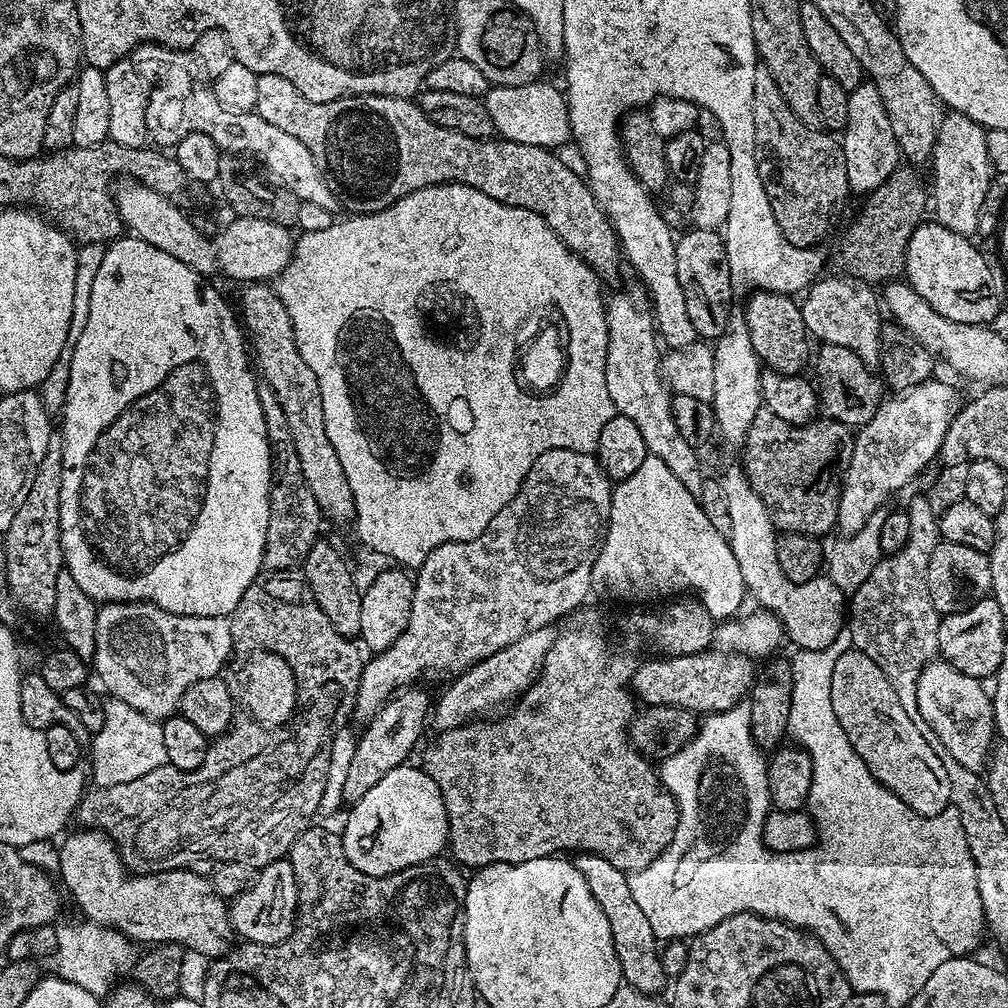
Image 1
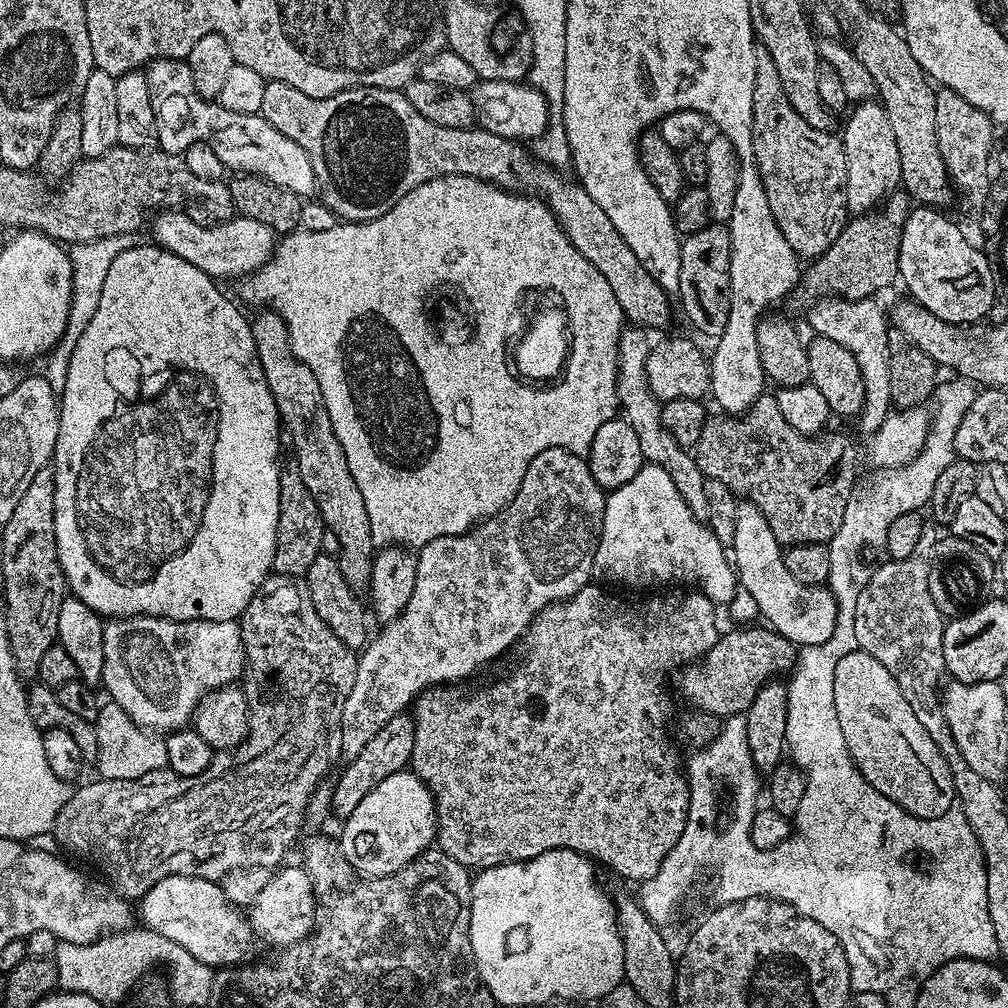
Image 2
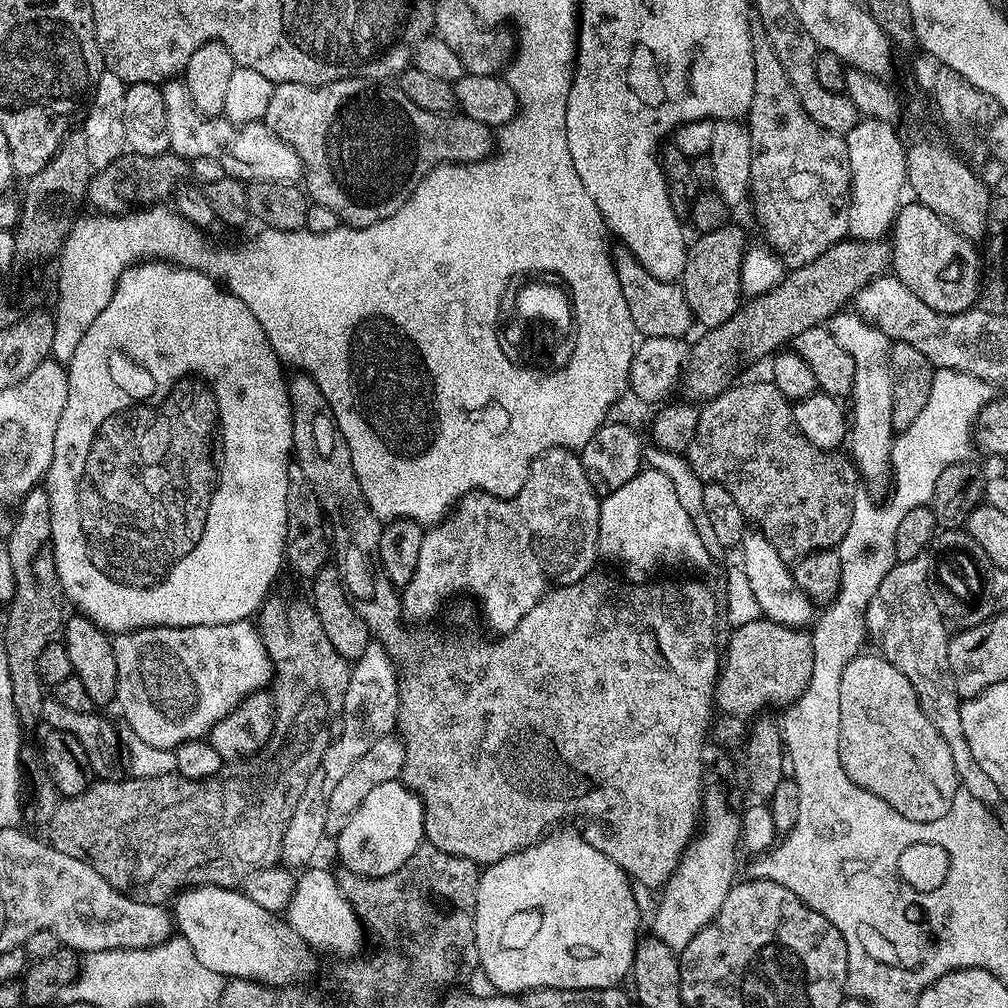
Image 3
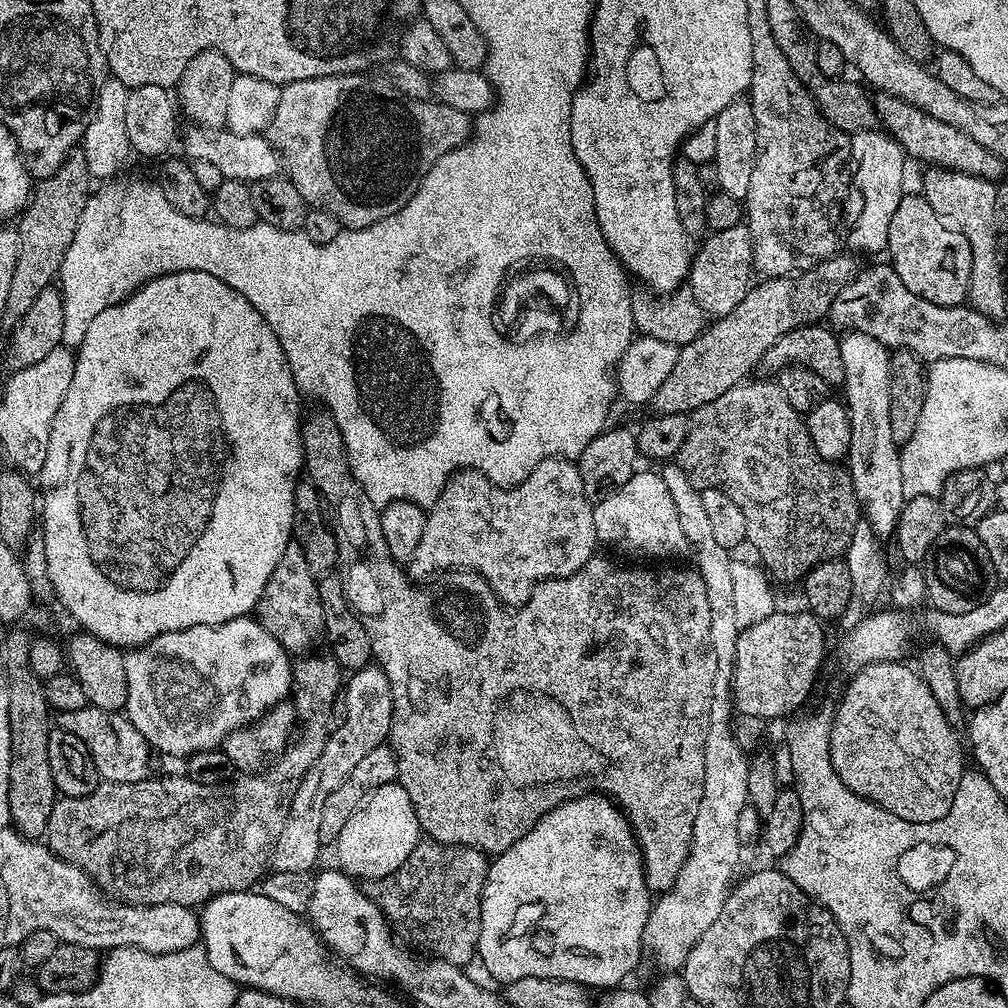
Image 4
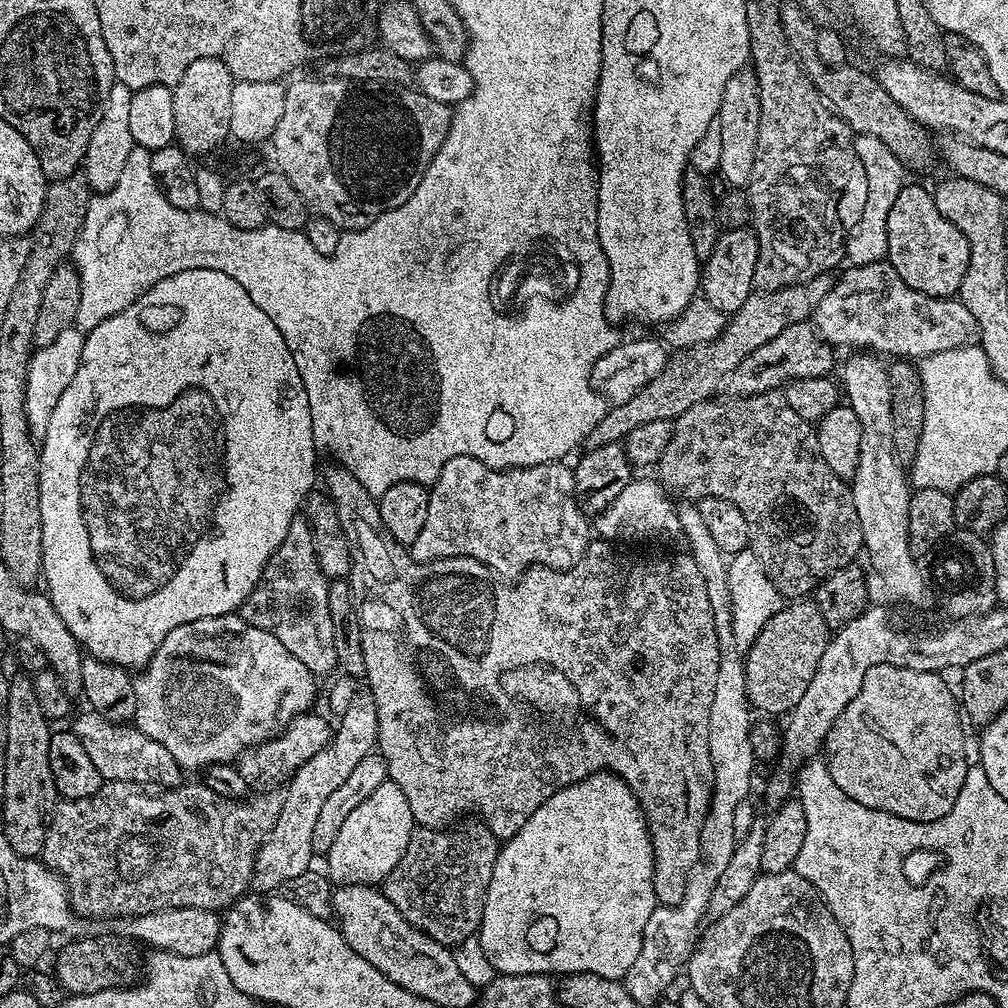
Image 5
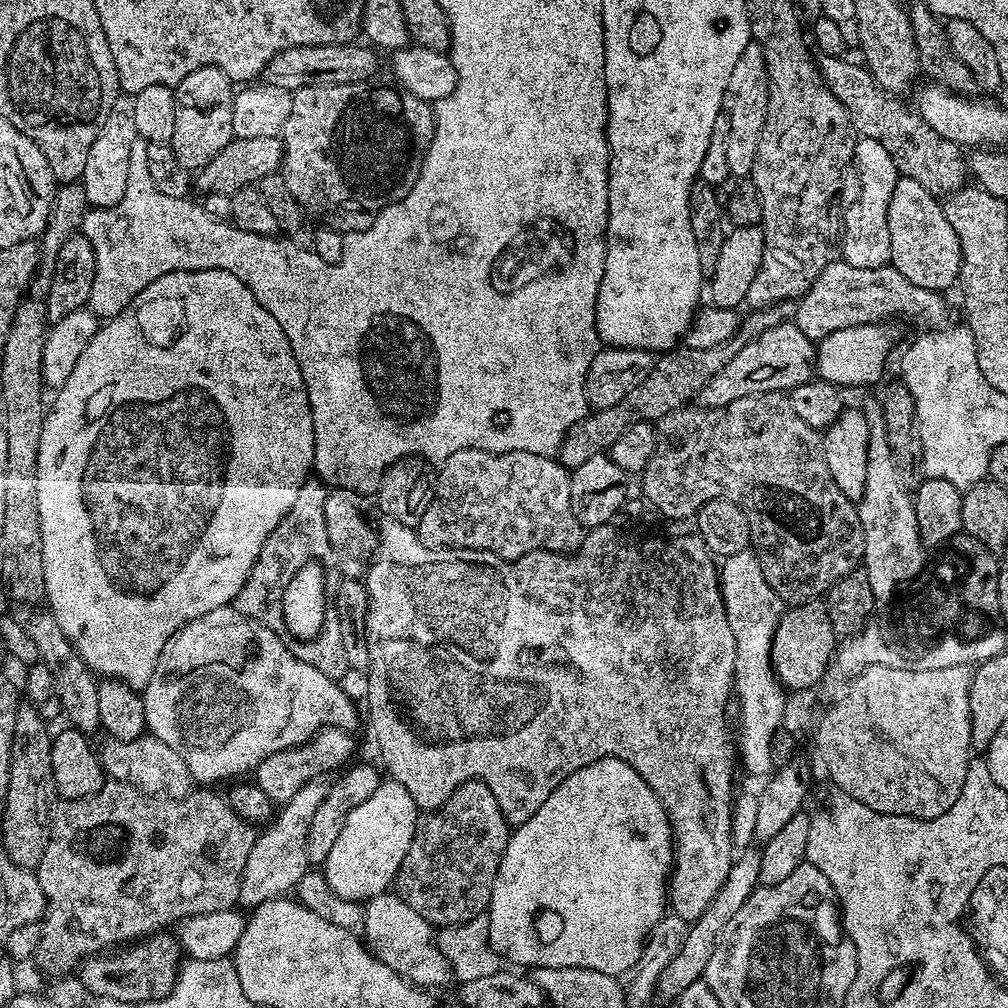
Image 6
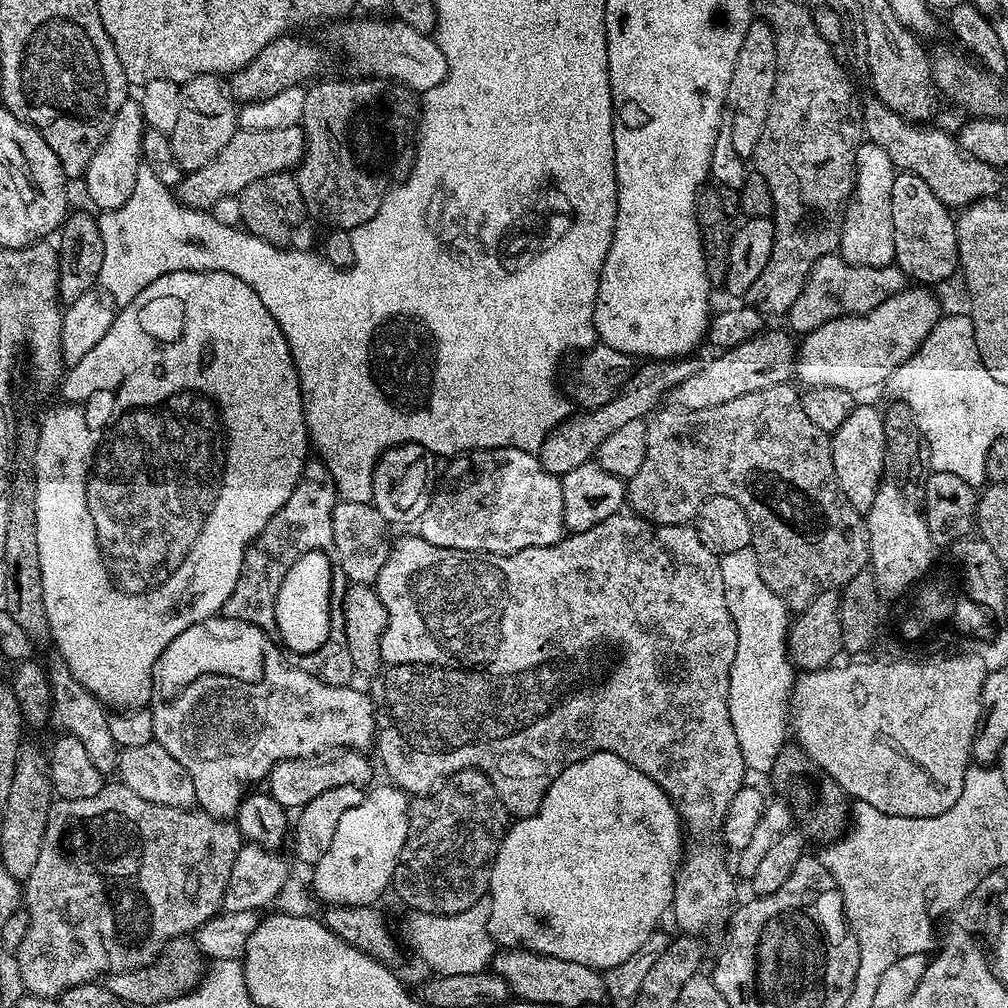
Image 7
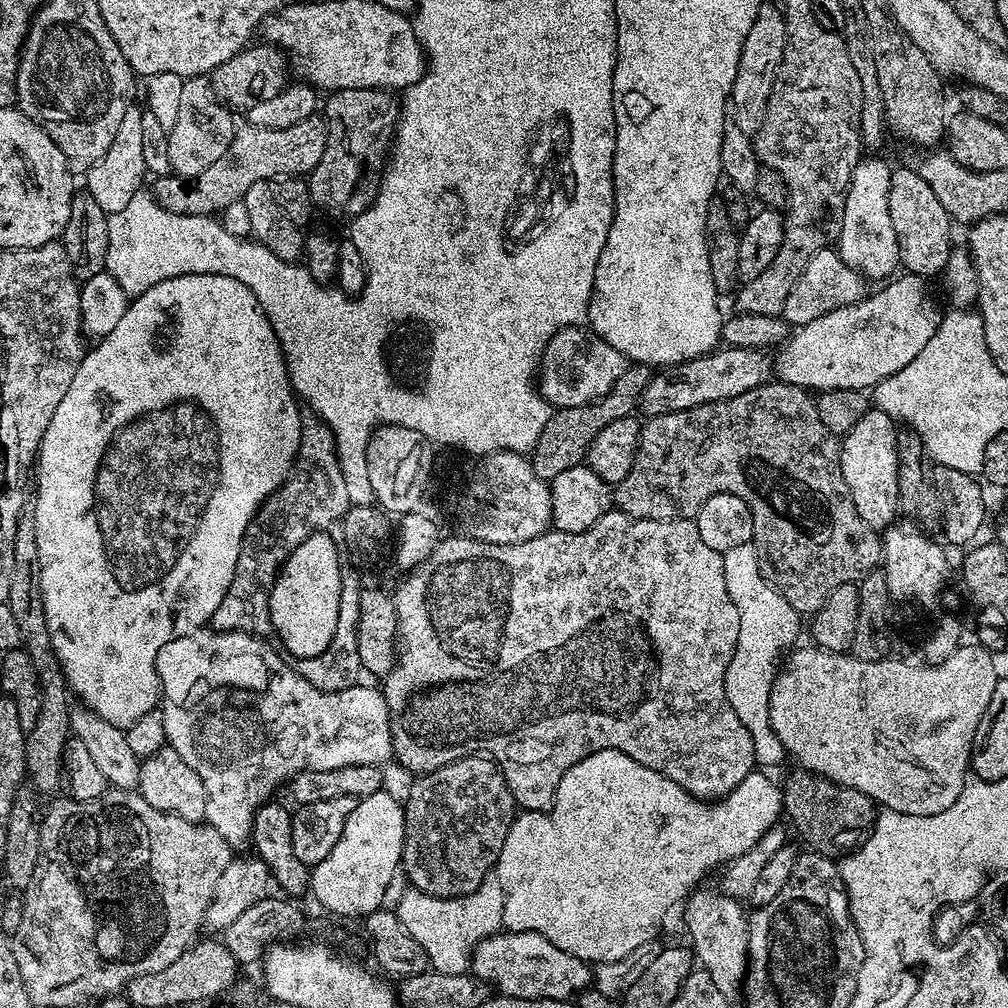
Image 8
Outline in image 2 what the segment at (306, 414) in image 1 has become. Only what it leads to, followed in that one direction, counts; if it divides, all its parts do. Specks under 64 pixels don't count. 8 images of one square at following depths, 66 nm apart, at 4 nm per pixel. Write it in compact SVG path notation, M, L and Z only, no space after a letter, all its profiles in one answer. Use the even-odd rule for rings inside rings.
M271 310L260 311L264 312L256 317L253 315L250 320L254 342L287 439L288 436L292 439L292 448L296 451L296 468L300 471L298 479L314 498L331 539L333 536L344 551L338 556L342 574L349 584L359 585L360 575L369 571L374 555L366 502L362 502L358 482L354 482L350 466L346 466L346 454L342 450L342 442L338 442L338 434L334 434L334 426L322 398L322 386L318 386L314 370L292 353L286 322L282 322L280 315Z

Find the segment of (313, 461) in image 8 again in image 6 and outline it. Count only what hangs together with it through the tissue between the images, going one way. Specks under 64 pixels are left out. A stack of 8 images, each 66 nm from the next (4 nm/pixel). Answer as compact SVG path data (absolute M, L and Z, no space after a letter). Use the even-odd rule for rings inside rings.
M309 478L302 486L302 490L298 490L294 506L290 506L286 518L282 518L282 522L262 546L242 590L236 596L234 607L238 614L266 626L266 630L271 632L284 632L282 598L286 594L286 588L290 586L290 580L294 578L294 574L298 574L298 570L320 558L316 556L327 557L330 552L324 517L328 495L329 489L320 478Z

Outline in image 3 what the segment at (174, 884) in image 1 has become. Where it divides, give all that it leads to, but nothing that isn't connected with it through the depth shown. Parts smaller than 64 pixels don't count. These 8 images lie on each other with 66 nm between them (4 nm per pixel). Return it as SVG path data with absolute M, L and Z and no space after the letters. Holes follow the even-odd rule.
M201 884L199 888L185 888L175 897L174 924L179 935L190 942L194 954L203 966L217 971L225 978L254 980L260 984L273 986L296 986L312 972L316 960L313 949L277 913L258 906L244 895L243 891L233 888L219 888L213 884Z

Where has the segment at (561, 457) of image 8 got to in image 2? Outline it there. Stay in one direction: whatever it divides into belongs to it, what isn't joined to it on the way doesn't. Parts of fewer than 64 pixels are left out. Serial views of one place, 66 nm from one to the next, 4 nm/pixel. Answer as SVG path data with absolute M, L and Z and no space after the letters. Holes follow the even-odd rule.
M897 190L871 212L861 212L838 234L838 238L803 269L802 289L811 298L843 298L866 300L875 297L875 292L897 283L900 274L898 254L902 246L902 226L910 211L907 192Z

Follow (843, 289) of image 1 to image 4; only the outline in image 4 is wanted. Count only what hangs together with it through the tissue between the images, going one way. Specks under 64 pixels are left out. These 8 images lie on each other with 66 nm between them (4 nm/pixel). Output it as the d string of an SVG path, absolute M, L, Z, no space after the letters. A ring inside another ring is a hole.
M848 330L839 337L842 350L843 403L850 418L850 450L846 467L852 473L856 501L868 500L868 484L896 484L902 488L900 448L890 430L890 352L870 334Z

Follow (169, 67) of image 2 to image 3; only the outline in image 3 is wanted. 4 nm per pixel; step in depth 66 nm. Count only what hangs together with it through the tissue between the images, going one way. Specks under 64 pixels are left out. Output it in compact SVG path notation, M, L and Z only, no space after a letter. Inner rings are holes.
M176 78L167 81L161 92L173 155L189 161L198 157L212 158L222 166L225 175L245 182L273 180L276 183L297 183L303 177L297 152L282 142L263 121L239 125L223 116L207 117L197 110L189 98L187 84Z

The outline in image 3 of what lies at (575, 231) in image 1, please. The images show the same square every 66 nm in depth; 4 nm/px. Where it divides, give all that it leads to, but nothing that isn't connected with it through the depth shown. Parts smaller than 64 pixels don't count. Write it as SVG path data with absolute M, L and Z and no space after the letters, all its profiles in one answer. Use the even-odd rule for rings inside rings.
M351 76L329 84L286 82L273 87L263 122L297 152L303 168L302 184L314 204L334 210L345 225L365 228L390 218L414 194L418 182L440 164L475 164L494 152L494 132L487 124L463 114L445 114L414 106L398 86ZM613 247L610 255L618 276L618 286L622 286L622 298L626 298L626 306L630 310L630 318L634 322L637 333L644 338L687 337L687 332L694 328L694 321L683 287L670 280L654 278L654 274L650 274L650 270L643 268L634 258L629 248Z

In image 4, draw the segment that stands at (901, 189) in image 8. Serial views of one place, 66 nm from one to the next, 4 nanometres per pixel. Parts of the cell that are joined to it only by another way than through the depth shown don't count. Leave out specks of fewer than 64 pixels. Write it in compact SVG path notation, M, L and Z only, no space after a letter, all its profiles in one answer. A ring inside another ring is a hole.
M905 194L898 202L898 210L894 210L890 221L886 256L892 271L902 278L902 286L910 294L918 294L920 300L943 308L954 308L967 301L972 265L970 242L958 230L946 226L922 194Z

